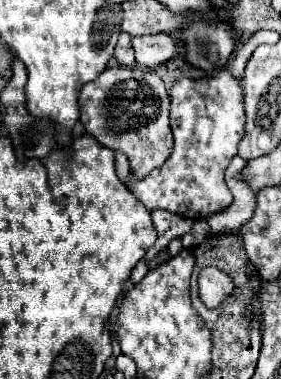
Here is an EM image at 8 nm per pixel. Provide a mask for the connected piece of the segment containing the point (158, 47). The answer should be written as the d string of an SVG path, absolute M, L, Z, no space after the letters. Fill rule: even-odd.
M157 33L157 35L133 37L133 49L137 65L143 69L151 69L171 59L179 47L167 33Z

